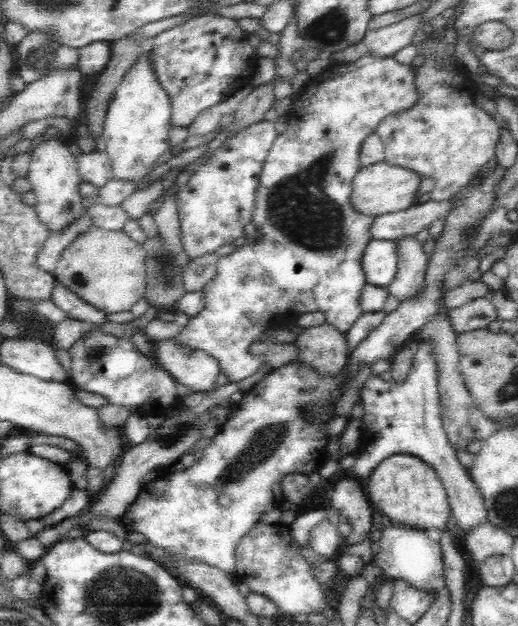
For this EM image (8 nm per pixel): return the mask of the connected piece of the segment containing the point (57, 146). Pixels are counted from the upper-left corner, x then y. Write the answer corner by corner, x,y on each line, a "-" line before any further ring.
52,136
52,138
45,138
44,142
40,142
29,154
29,171
26,177
37,196
37,205
34,209
38,212
42,223
48,225
50,232
60,230
74,222
74,219
85,210
80,204
81,180
77,171
76,157
70,152
69,143
69,140
61,136

